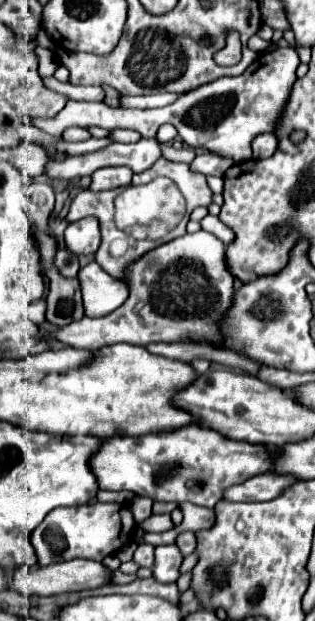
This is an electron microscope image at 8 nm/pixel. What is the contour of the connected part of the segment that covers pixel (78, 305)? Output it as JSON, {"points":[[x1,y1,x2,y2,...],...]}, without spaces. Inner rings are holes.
{"points":[[35,231,39,251,45,261,45,275,49,277,49,293,47,293,47,321,65,327,67,323,73,323,75,319,81,319,83,313,83,301,79,291,77,279,65,279,59,275,59,271,53,265,53,255,57,249,55,239]]}

